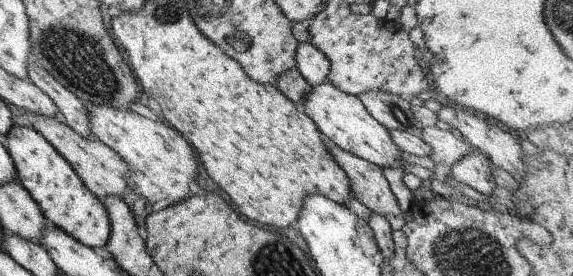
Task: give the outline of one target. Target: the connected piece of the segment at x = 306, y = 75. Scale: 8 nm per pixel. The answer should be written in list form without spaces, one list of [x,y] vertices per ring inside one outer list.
[[[310,41],[298,43],[294,54],[294,67],[310,86],[325,82],[329,61]]]

